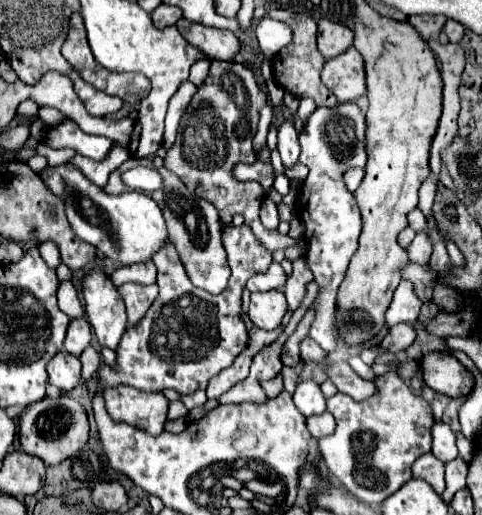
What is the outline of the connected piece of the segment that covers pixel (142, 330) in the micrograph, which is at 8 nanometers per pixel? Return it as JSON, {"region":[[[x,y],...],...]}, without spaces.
{"region":[[[225,224],[221,228],[221,236],[223,236],[223,244],[227,248],[227,256],[229,256],[229,266],[233,270],[233,282],[227,284],[225,292],[213,296],[205,290],[195,288],[189,278],[185,276],[185,268],[183,262],[179,260],[179,254],[175,250],[175,246],[171,242],[165,242],[161,246],[161,250],[155,254],[153,264],[157,266],[157,284],[159,284],[159,296],[157,300],[151,304],[151,308],[147,310],[147,314],[143,316],[143,320],[139,320],[139,324],[131,326],[131,330],[125,330],[115,354],[115,366],[103,364],[97,372],[97,382],[99,388],[115,388],[115,386],[131,386],[137,390],[145,390],[145,392],[163,392],[167,388],[177,390],[179,394],[191,394],[195,390],[205,390],[209,380],[215,378],[221,370],[229,368],[233,364],[233,360],[247,348],[247,330],[245,324],[241,320],[241,292],[245,288],[245,282],[257,274],[267,270],[267,266],[271,264],[271,252],[267,252],[257,238],[251,234],[249,226],[231,226]]]}

